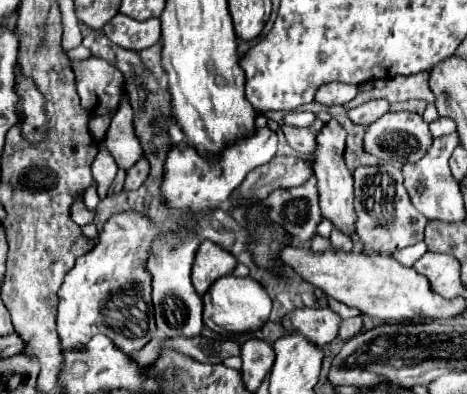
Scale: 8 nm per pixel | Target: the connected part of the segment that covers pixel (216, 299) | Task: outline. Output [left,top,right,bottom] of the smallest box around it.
[202,274,272,336]

